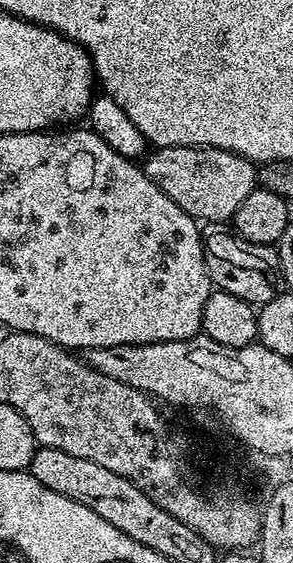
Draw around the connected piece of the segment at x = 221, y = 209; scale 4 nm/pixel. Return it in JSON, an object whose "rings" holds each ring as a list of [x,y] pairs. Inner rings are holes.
{"rings":[[[160,146],[141,162],[145,176],[188,216],[203,224],[234,219],[241,200],[257,189],[257,166],[245,156],[208,146]]]}

